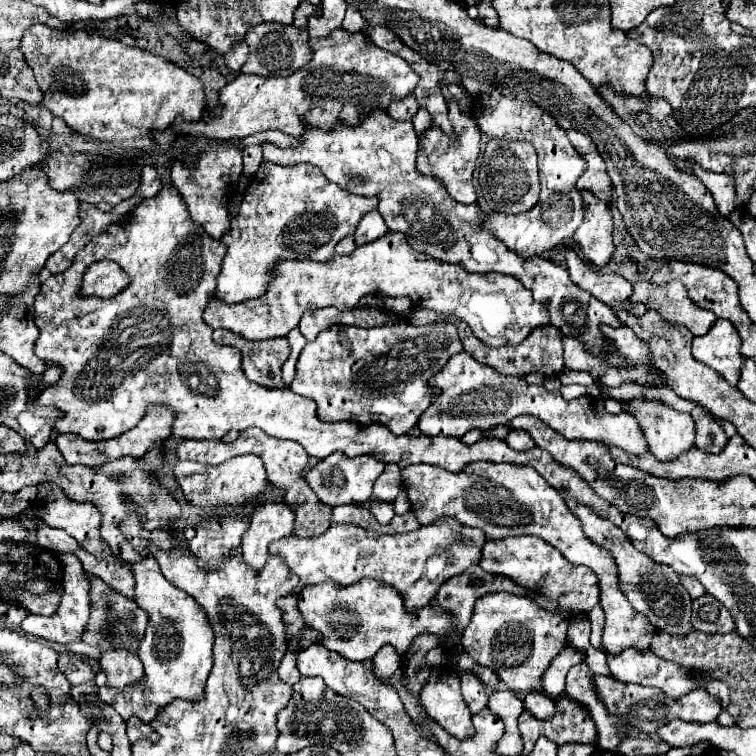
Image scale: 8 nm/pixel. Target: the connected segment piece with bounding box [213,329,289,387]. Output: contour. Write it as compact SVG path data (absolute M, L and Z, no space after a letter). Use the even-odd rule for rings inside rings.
M215 329L213 339L223 345L241 347L241 369L247 379L257 385L267 387L267 381L275 381L275 387L281 387L281 365L289 357L287 337L269 339L265 343L249 343L235 337L229 329Z

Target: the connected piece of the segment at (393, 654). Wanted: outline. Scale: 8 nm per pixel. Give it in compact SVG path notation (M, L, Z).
M391 645L381 647L381 651L377 651L377 655L373 657L373 673L377 675L377 679L381 681L391 679L397 669L399 669L399 653L395 651L395 647Z

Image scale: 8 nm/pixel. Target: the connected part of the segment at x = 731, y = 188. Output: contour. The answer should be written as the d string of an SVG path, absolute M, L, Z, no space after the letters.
M695 163L693 165L693 175L711 191L713 199L715 199L715 205L721 213L721 217L729 217L733 211L741 209L741 201L737 199L737 191L735 191L735 179L731 175L725 175L725 173L713 173L713 171L707 171Z

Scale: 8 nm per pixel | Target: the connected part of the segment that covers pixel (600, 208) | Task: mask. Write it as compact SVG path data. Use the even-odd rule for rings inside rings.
M583 191L583 203L585 203L585 219L581 227L575 231L573 239L583 251L583 255L595 265L605 267L615 251L613 245L613 217L611 207L605 207L601 199L597 199L593 193Z

